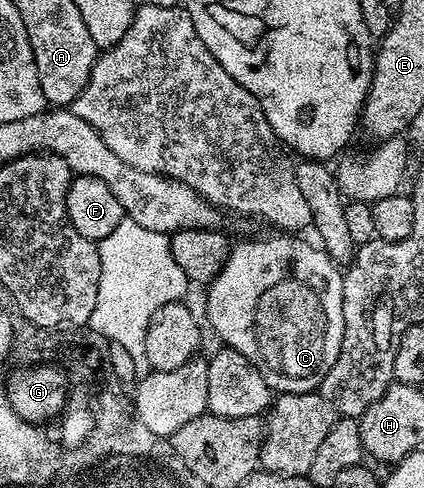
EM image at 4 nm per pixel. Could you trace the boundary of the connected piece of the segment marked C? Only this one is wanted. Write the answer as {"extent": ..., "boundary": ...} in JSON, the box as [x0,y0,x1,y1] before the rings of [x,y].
{"extent":[207,232,344,394],"boundary":[[[280,232],[276,234],[277,238],[248,238],[245,242],[240,242],[231,247],[228,251],[228,259],[226,264],[222,268],[222,272],[218,272],[218,276],[211,282],[207,287],[208,290],[208,322],[212,325],[212,330],[221,338],[223,345],[229,350],[237,350],[242,352],[242,356],[246,356],[246,360],[250,360],[254,364],[254,368],[258,368],[258,372],[262,372],[262,376],[266,380],[266,384],[271,386],[273,391],[279,392],[280,394],[310,394],[319,391],[322,380],[326,376],[326,372],[330,372],[330,368],[334,368],[334,360],[338,360],[338,352],[342,348],[342,336],[344,335],[344,321],[342,320],[342,288],[344,287],[344,274],[342,273],[341,267],[337,263],[332,261],[327,252],[323,250],[319,245],[313,244],[311,246],[308,242],[303,242],[303,237],[300,236],[289,236],[287,233]]]}

